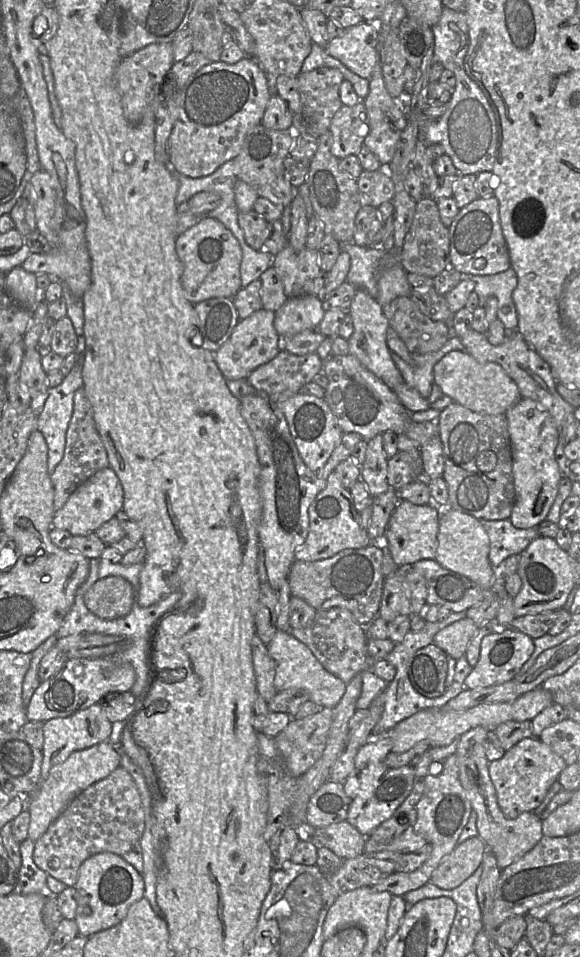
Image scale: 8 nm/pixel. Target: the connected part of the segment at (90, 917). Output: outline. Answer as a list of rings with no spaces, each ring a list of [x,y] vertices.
[[[101,852],[81,864],[74,888],[77,891],[78,902],[74,920],[79,934],[90,937],[119,924],[126,917],[129,908],[144,897],[145,883],[142,874],[122,856],[112,852]]]

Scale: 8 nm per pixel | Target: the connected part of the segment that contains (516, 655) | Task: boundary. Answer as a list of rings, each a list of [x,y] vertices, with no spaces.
[[[513,628],[494,631],[483,637],[479,659],[465,678],[464,689],[484,688],[512,680],[534,651],[534,639]]]

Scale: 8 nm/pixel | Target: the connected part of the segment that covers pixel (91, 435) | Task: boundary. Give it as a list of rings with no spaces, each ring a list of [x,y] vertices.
[[[83,387],[74,395],[73,413],[66,433],[62,460],[50,475],[54,488],[54,509],[61,509],[74,490],[97,471],[109,467],[107,452],[96,429],[93,409]]]

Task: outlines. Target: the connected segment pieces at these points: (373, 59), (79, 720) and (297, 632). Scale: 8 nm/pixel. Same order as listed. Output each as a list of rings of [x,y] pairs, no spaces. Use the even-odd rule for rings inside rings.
[[[362,22],[345,28],[342,35],[329,40],[325,50],[360,77],[369,79],[379,61],[377,42],[376,24]]]
[[[94,704],[68,717],[54,718],[44,722],[41,780],[47,778],[53,766],[65,762],[73,752],[92,747],[102,742],[108,742],[112,733],[112,725],[113,723],[107,718],[100,704]]]
[[[333,607],[316,611],[311,624],[301,629],[290,626],[289,633],[305,644],[321,665],[343,682],[349,682],[356,674],[371,669],[371,659],[367,651],[365,627],[360,625],[352,612],[345,608]]]

